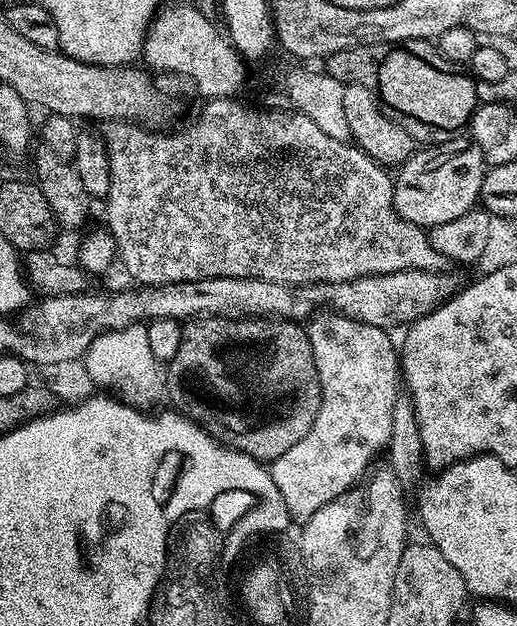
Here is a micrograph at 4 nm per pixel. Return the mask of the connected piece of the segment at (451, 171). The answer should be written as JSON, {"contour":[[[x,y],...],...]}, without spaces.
{"contour":[[[456,136],[448,142],[424,145],[416,149],[394,175],[395,211],[424,228],[457,220],[457,216],[465,216],[465,212],[476,209],[481,180],[488,169],[481,148],[470,137]]]}

